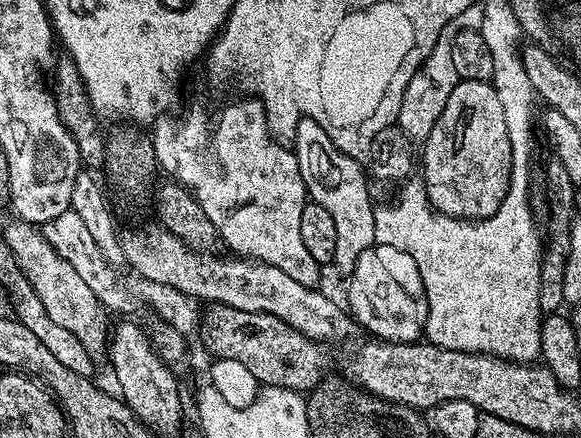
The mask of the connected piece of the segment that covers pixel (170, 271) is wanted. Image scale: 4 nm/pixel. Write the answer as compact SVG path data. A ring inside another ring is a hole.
M158 223L123 229L119 239L129 269L140 273L151 285L168 285L200 303L228 305L237 307L237 311L273 315L301 331L301 335L320 343L351 341L361 333L359 322L340 302L339 306L333 298L318 293L318 288L297 283L297 279L285 275L285 271L266 265L264 261L238 255L215 257L214 252L199 253Z

